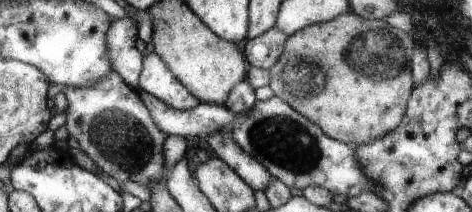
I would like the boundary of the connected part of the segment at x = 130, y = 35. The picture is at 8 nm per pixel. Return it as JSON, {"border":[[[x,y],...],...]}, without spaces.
{"border":[[[138,18],[118,19],[108,32],[109,62],[113,70],[133,89],[138,90],[143,56],[136,48]]]}

